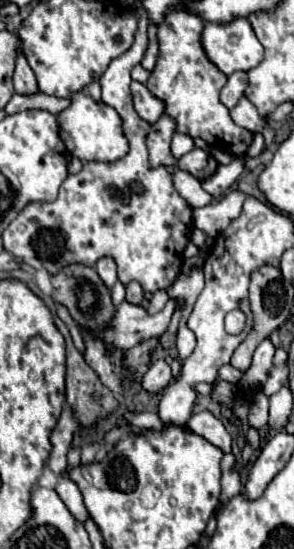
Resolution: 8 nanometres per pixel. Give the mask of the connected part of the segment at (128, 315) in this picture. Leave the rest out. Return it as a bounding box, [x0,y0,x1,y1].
[105,298,179,350]

